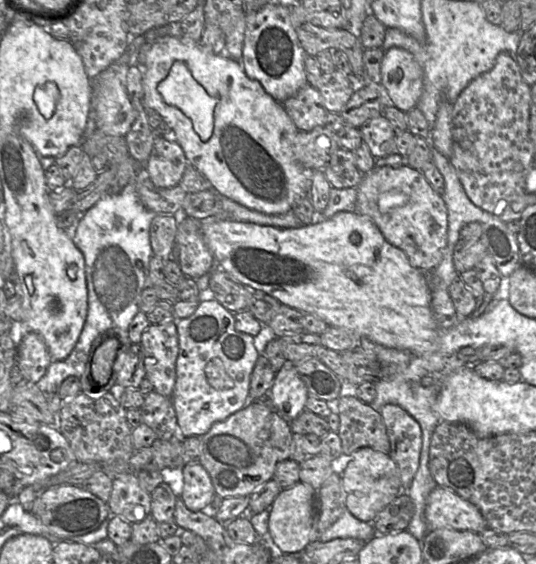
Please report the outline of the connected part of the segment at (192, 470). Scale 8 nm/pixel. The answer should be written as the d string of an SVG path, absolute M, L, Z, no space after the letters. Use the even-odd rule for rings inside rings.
M189 463L182 468L183 490L181 494L185 506L193 511L207 511L216 495L211 478L199 463Z

